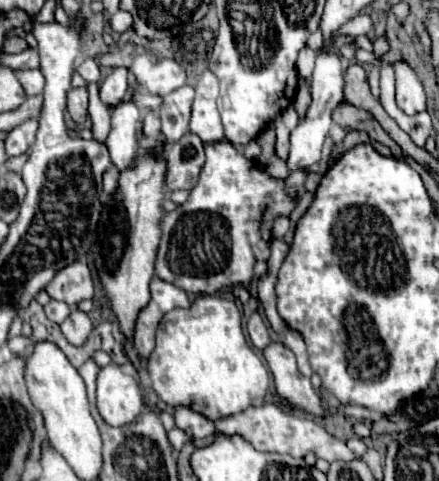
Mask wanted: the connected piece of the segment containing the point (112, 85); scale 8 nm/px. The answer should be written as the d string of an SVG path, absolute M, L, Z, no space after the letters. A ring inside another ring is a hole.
M114 68L110 76L106 76L104 84L100 86L100 100L106 104L106 106L114 106L114 104L120 104L124 94L126 94L126 76L128 76L128 70L126 68Z

